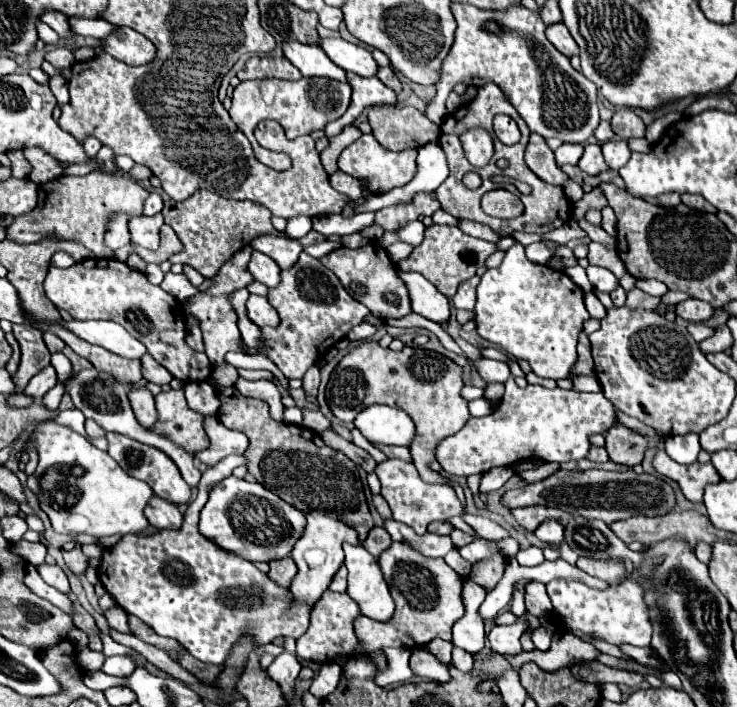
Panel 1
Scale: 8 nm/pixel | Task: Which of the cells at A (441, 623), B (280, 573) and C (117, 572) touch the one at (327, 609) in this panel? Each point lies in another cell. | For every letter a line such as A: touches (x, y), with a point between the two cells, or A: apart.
A: touches (353, 628)
B: apart
C: touches (309, 624)

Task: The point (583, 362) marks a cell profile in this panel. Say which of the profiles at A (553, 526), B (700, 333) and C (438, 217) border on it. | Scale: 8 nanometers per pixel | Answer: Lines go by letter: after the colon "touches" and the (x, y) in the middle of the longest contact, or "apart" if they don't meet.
A: apart
B: apart
C: apart

